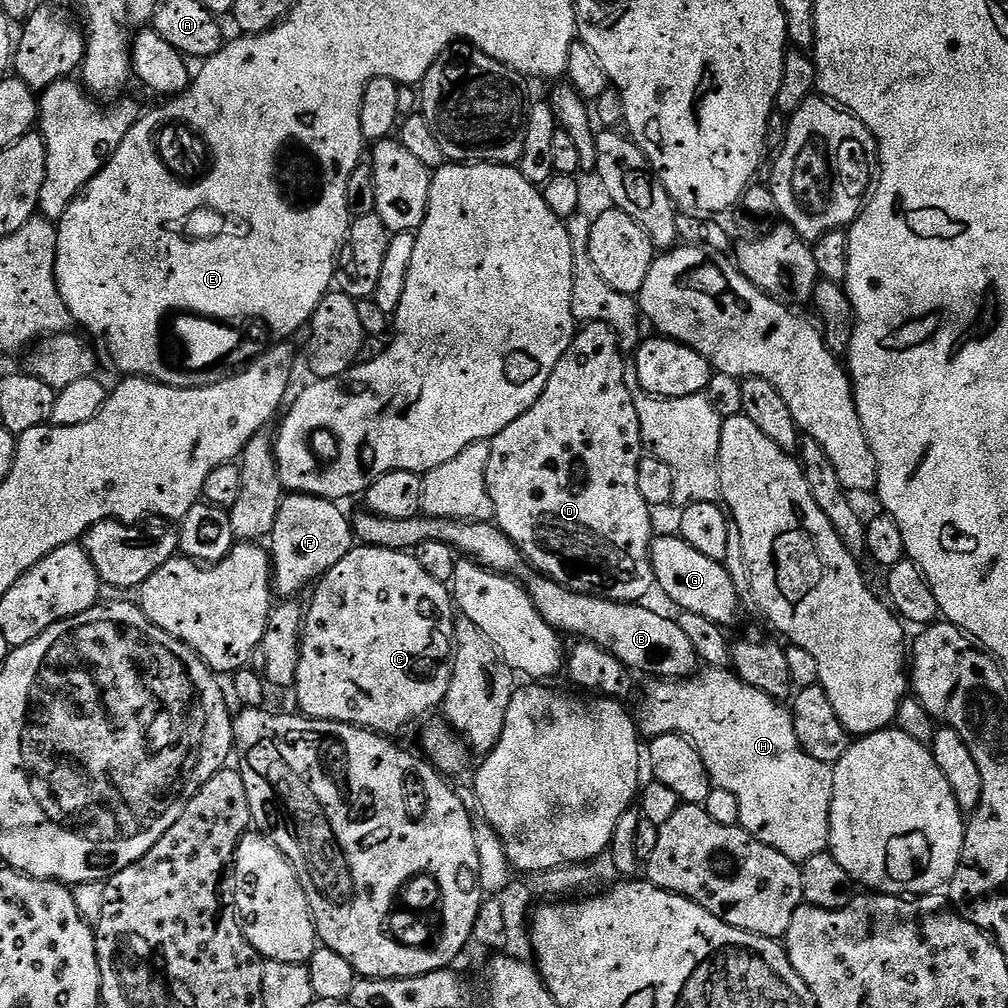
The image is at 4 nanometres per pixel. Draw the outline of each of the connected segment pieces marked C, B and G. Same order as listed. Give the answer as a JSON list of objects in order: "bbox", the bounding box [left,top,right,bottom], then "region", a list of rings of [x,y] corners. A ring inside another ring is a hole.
[{"bbox":[294,546,457,738],"region":[[[355,546],[355,547],[353,547],[353,548],[351,548],[351,550],[350,550],[350,551],[349,551],[349,553],[348,553],[348,554],[346,554],[346,556],[345,556],[345,557],[344,557],[344,558],[342,558],[342,560],[341,560],[341,561],[340,561],[340,562],[338,562],[338,563],[337,563],[337,564],[336,564],[336,565],[334,565],[334,567],[333,567],[333,568],[332,568],[332,569],[330,569],[330,570],[329,570],[329,571],[328,571],[328,572],[326,572],[326,573],[324,573],[324,575],[323,575],[323,576],[321,576],[321,577],[320,577],[320,578],[319,578],[319,580],[318,580],[318,583],[317,583],[317,584],[316,584],[316,585],[315,585],[315,588],[316,588],[316,593],[314,593],[314,594],[313,594],[313,596],[312,596],[312,601],[310,601],[310,602],[309,602],[309,604],[308,604],[308,608],[307,608],[307,604],[306,604],[306,611],[305,611],[305,612],[304,612],[304,613],[303,613],[303,616],[302,616],[302,623],[301,623],[301,626],[300,626],[300,657],[299,657],[299,658],[298,658],[298,668],[297,668],[297,676],[296,676],[296,682],[295,682],[295,685],[294,685],[294,693],[295,693],[295,692],[296,692],[296,704],[297,704],[297,706],[298,706],[298,707],[300,707],[300,708],[297,708],[297,709],[299,709],[299,711],[300,711],[300,712],[301,712],[301,713],[303,713],[303,715],[305,715],[305,716],[307,716],[307,717],[308,717],[308,719],[309,719],[309,720],[333,720],[333,721],[334,721],[334,722],[342,722],[342,723],[343,723],[343,724],[357,724],[357,726],[358,726],[358,727],[360,727],[360,728],[367,728],[367,729],[368,729],[368,731],[370,731],[370,732],[379,732],[379,733],[381,733],[381,734],[383,734],[383,735],[385,735],[385,736],[387,736],[387,737],[389,737],[389,738],[396,738],[396,735],[398,735],[398,734],[399,734],[399,732],[400,732],[400,731],[402,731],[402,730],[403,730],[403,728],[408,728],[408,727],[410,727],[410,726],[411,726],[411,724],[412,724],[412,723],[414,723],[414,722],[415,722],[415,720],[420,720],[420,719],[421,719],[421,720],[420,720],[420,721],[423,721],[423,720],[424,720],[424,719],[425,719],[425,718],[428,718],[428,717],[424,717],[424,718],[423,718],[423,716],[428,716],[428,715],[430,715],[430,714],[431,714],[431,712],[432,712],[432,711],[434,711],[434,710],[435,710],[435,708],[436,708],[436,711],[437,711],[437,709],[439,709],[439,708],[440,708],[440,707],[441,707],[441,705],[443,705],[443,702],[444,702],[444,699],[445,699],[445,698],[446,698],[446,694],[447,694],[447,693],[448,693],[448,687],[449,687],[449,686],[450,686],[450,678],[451,678],[451,677],[452,677],[452,657],[453,657],[453,655],[454,655],[454,637],[455,637],[455,635],[456,635],[456,621],[457,621],[457,617],[456,617],[456,616],[455,616],[455,615],[454,615],[454,601],[453,601],[453,599],[452,599],[452,594],[451,594],[451,591],[450,591],[450,588],[449,588],[449,585],[447,585],[447,584],[443,584],[443,583],[442,583],[442,582],[438,582],[438,581],[437,581],[437,580],[435,580],[435,579],[434,579],[434,578],[430,578],[430,574],[426,574],[426,570],[422,570],[422,566],[418,566],[418,562],[417,562],[417,561],[416,561],[416,557],[415,557],[415,555],[413,555],[413,553],[412,553],[412,552],[411,552],[411,551],[408,551],[408,550],[405,550],[405,551],[402,551],[402,552],[399,552],[399,551],[398,551],[398,550],[390,550],[390,549],[389,549],[389,548],[370,548],[370,547],[367,547],[367,546]]]},{"bbox":[526,571,698,680],"region":[[[529,571],[526,587],[538,614],[546,618],[546,622],[557,632],[576,636],[581,641],[589,644],[596,644],[600,648],[615,656],[625,668],[652,676],[648,678],[663,678],[666,680],[682,680],[697,671],[698,661],[694,646],[686,638],[682,631],[682,626],[676,624],[675,619],[670,615],[663,616],[660,612],[655,612],[652,608],[643,608],[645,605],[640,602],[621,602],[619,600],[605,600],[603,596],[587,596],[581,592],[573,592],[571,588],[565,588],[564,585],[552,580],[548,576],[541,576],[539,572]]]},{"bbox":[652,534,740,626],"region":[[[679,534],[672,536],[657,535],[652,541],[652,565],[656,575],[656,588],[664,591],[664,596],[672,604],[677,604],[680,612],[702,614],[702,618],[710,618],[710,622],[721,626],[729,626],[740,616],[740,592],[736,589],[736,580],[724,569],[725,565],[714,558],[706,558],[706,554],[694,550],[690,542],[686,542]]]}]

